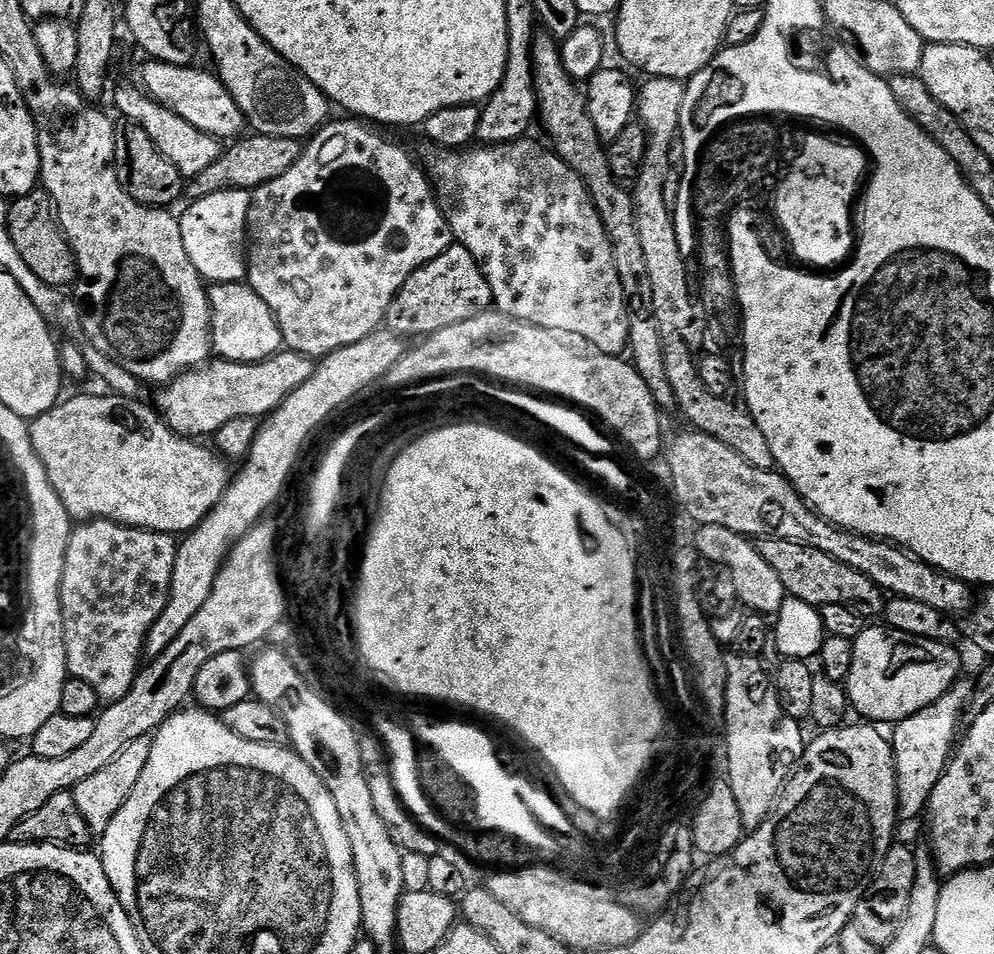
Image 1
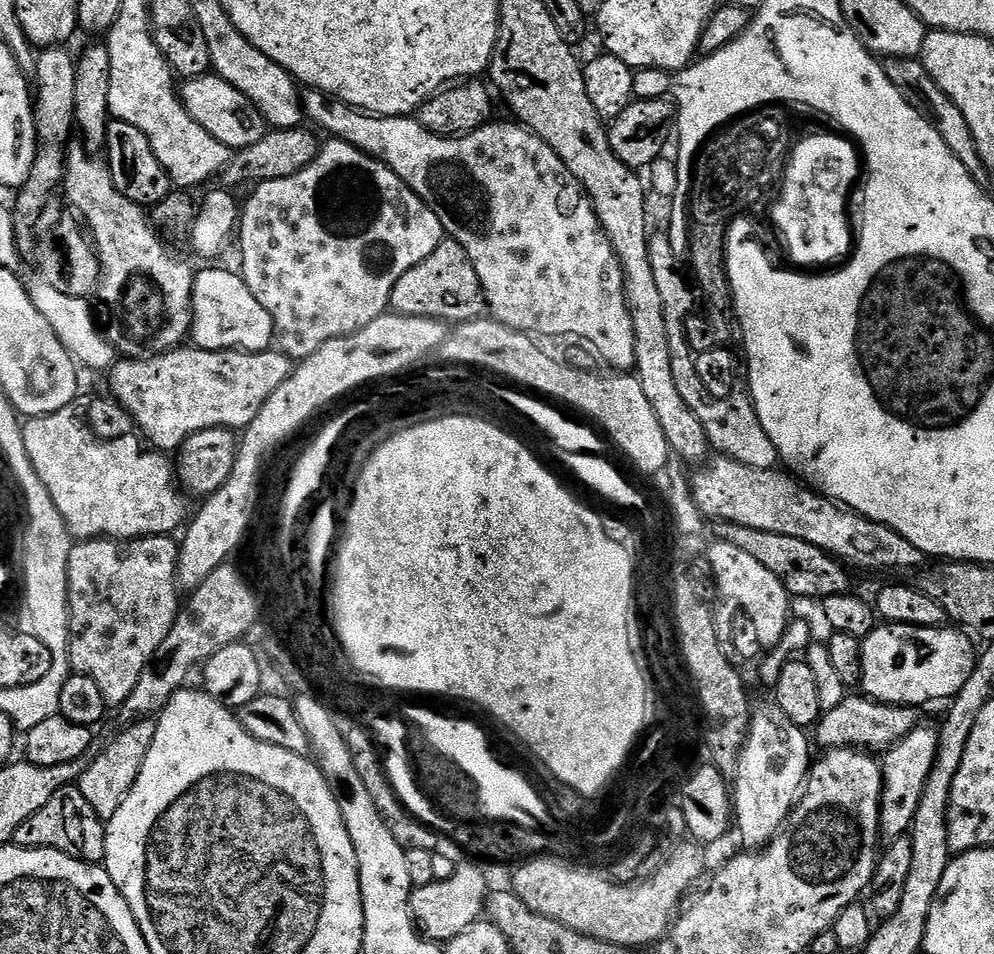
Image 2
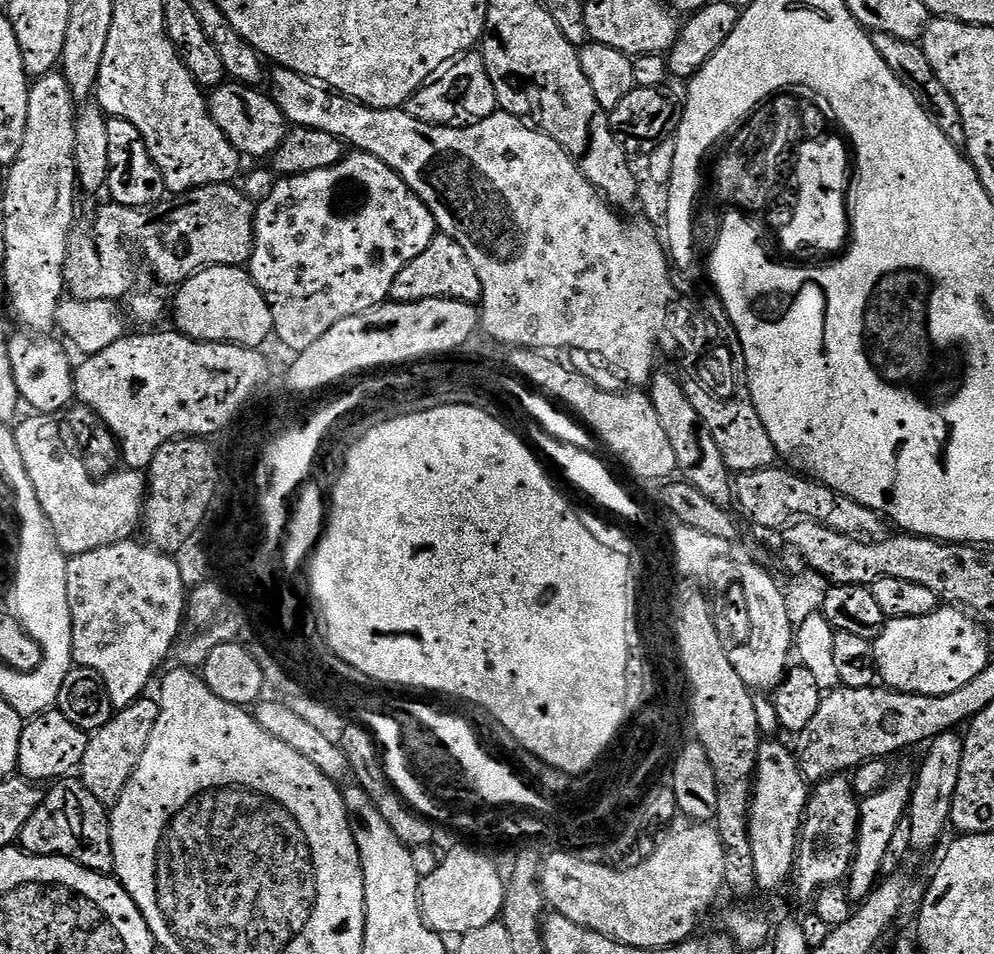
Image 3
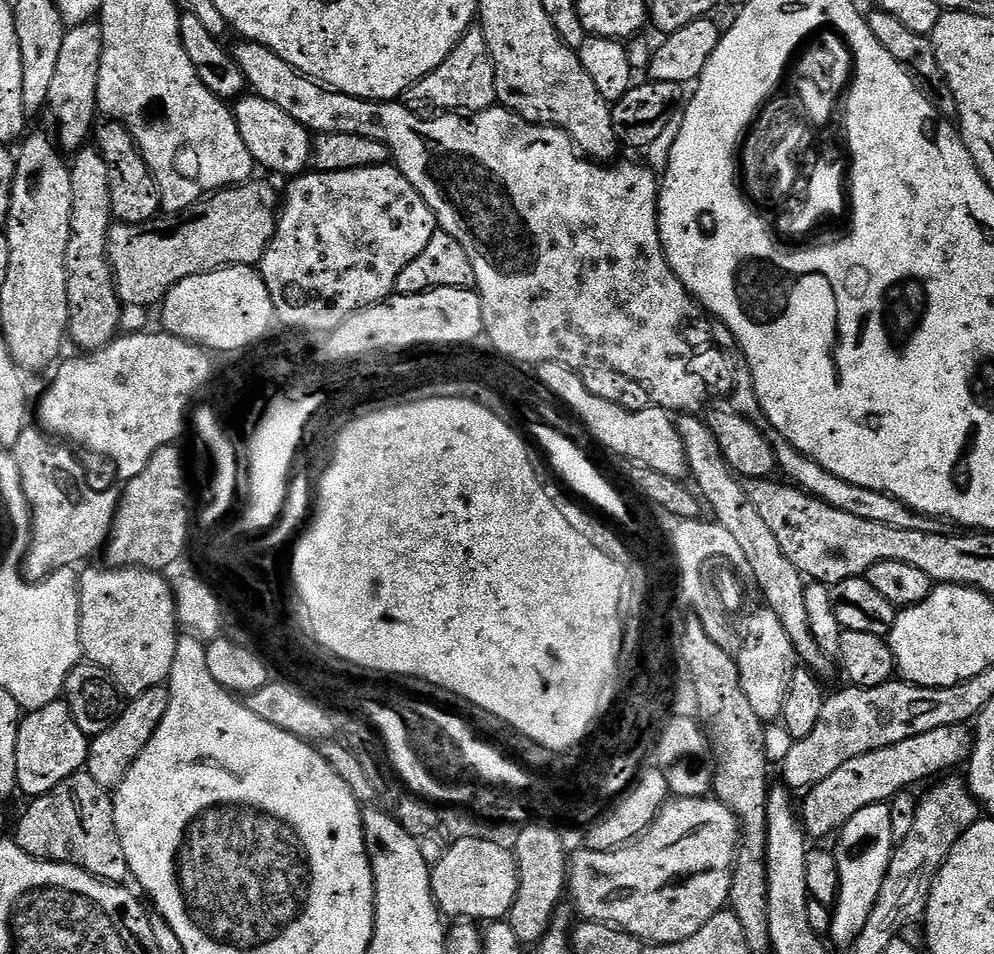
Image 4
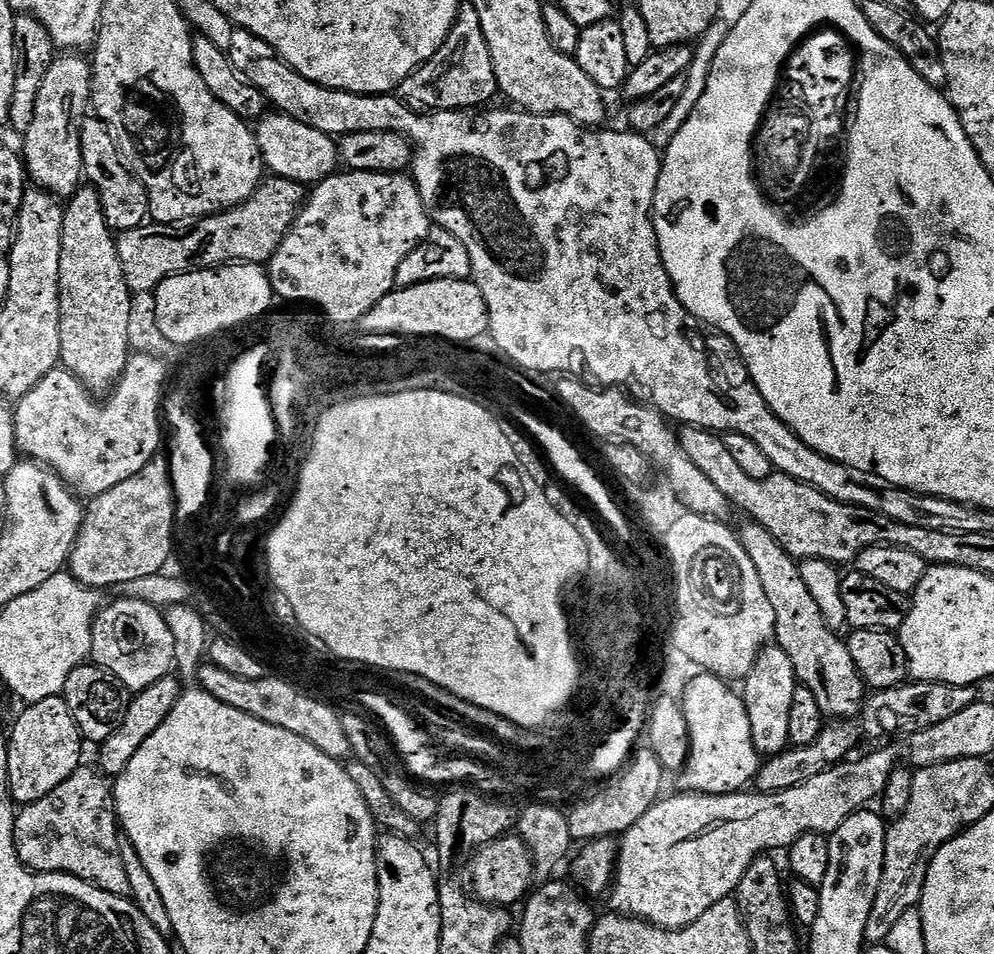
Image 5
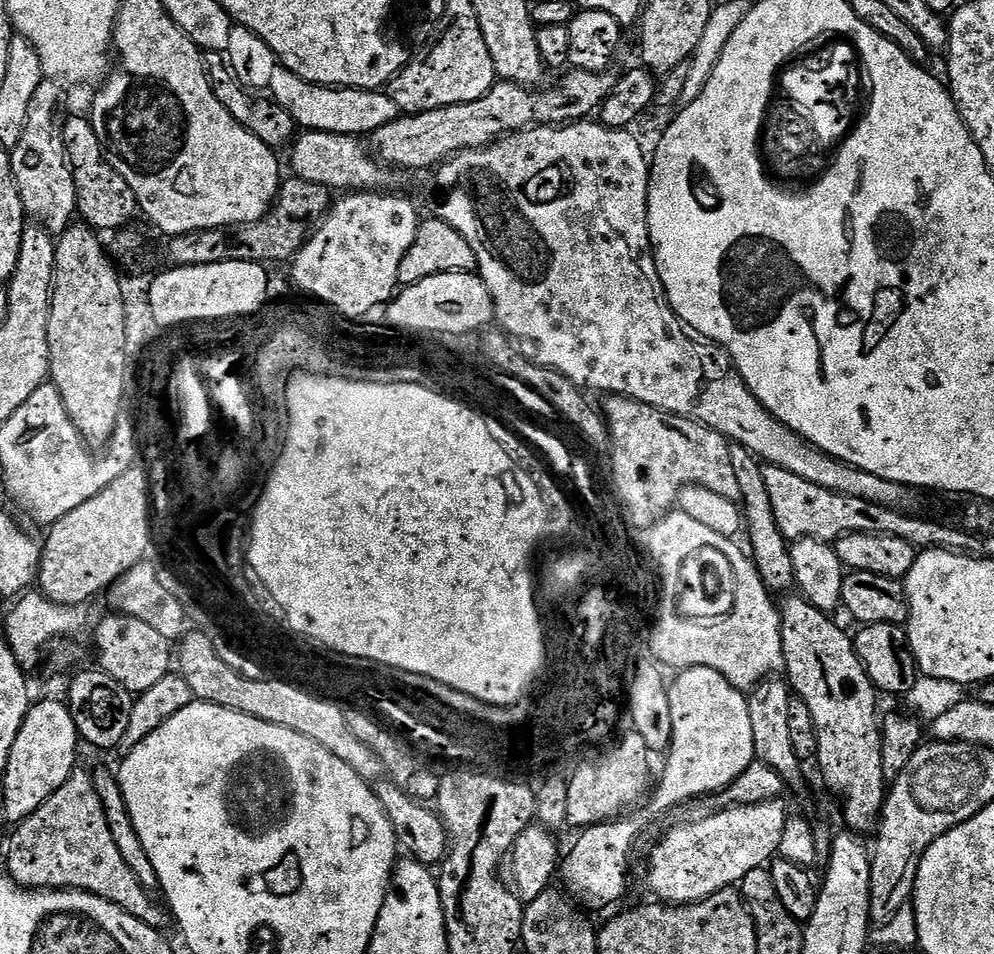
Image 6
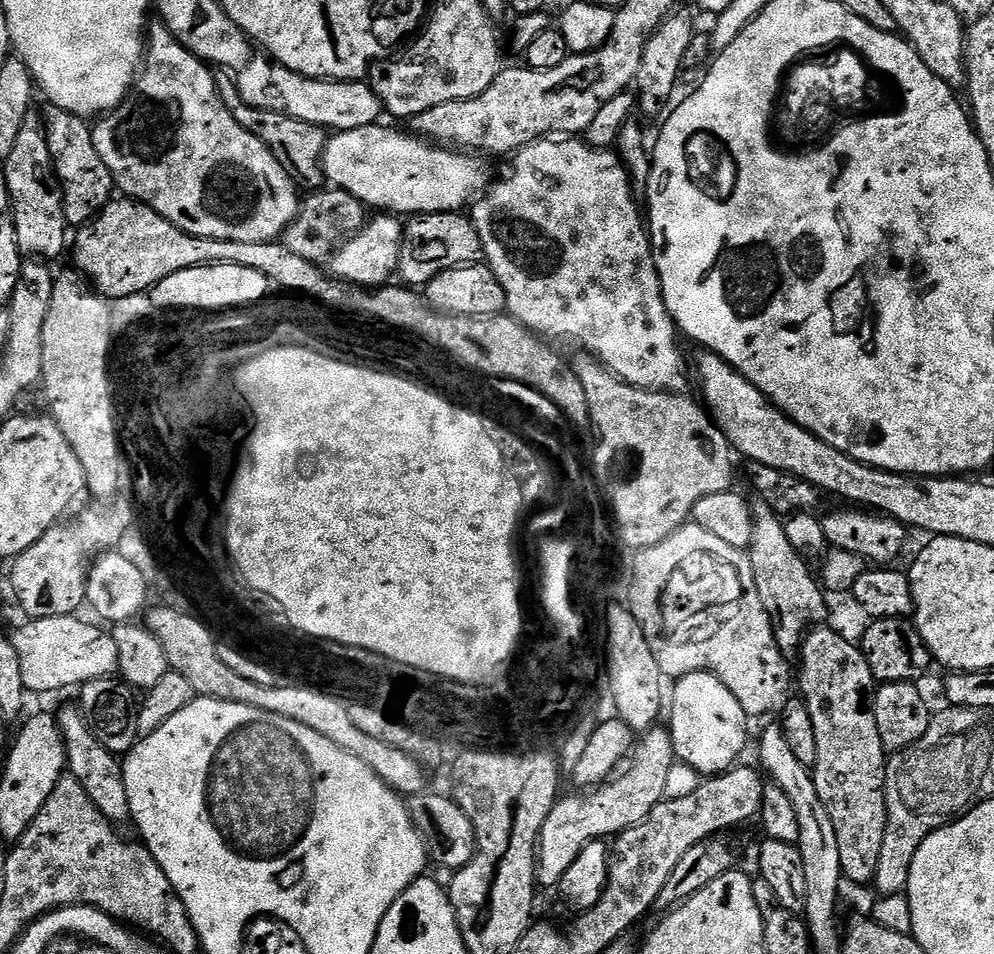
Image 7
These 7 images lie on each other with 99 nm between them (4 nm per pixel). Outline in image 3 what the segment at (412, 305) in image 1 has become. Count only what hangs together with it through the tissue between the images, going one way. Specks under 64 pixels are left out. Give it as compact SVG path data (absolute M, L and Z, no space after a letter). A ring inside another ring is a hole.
M437 234L430 246L426 246L426 250L414 258L414 262L406 262L406 266L402 266L398 278L394 278L391 294L391 299L398 304L446 298L475 305L481 297L482 282L478 278L478 270L474 270L474 262L470 262L466 250L462 250L454 238L443 234Z

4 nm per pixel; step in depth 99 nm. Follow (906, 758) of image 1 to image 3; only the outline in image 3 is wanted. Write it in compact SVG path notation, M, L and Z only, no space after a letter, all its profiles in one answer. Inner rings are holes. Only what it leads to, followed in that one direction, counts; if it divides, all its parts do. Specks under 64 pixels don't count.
M900 776L897 780L889 779L884 787L860 800L859 836L856 839L856 852L852 855L852 869L846 877L848 897L853 902L867 900L876 889L884 872L882 858L886 858L886 849L890 846L890 838L894 838L894 830L898 830L898 822L905 819L911 797L912 780Z

